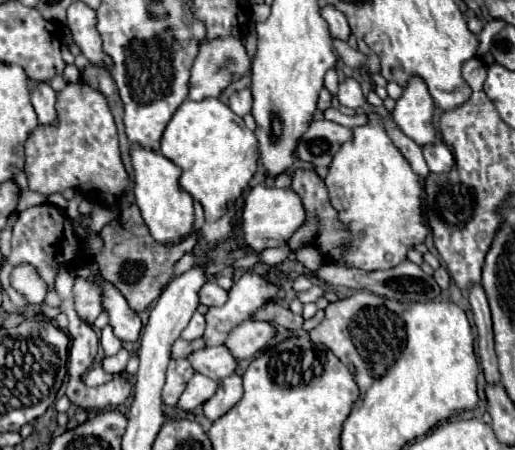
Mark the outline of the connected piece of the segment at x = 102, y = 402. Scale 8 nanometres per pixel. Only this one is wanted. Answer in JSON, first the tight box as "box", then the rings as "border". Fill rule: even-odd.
{"box":[67,377,129,409],"border":[[[115,377],[99,387],[87,387],[85,383],[69,383],[67,395],[71,403],[83,409],[115,409],[129,397],[129,381],[125,377]]]}

